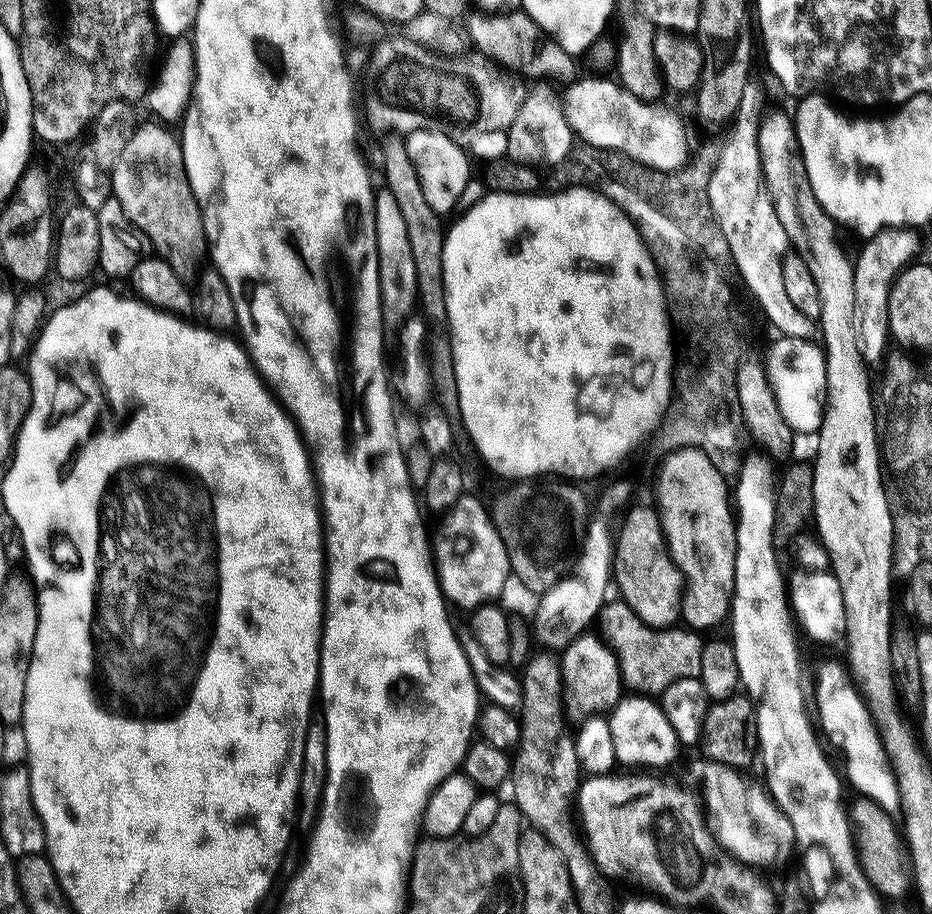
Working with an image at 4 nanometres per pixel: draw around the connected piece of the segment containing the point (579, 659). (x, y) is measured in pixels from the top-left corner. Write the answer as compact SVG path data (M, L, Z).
M581 634L563 649L560 661L562 708L575 722L583 722L592 716L611 713L622 699L622 681L616 656L599 635Z

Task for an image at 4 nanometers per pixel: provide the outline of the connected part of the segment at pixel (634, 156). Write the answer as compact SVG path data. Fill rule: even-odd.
M577 79L574 86L563 89L564 96L562 92L566 122L583 143L590 147L620 152L629 159L660 172L679 172L689 163L690 144L684 140L680 123L665 112L659 103L639 100L615 79L592 79L596 80Z

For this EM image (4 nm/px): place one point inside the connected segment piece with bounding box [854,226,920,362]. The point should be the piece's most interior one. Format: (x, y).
(888, 253)

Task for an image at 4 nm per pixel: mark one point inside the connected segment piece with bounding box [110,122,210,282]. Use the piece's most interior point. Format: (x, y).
(150, 179)

